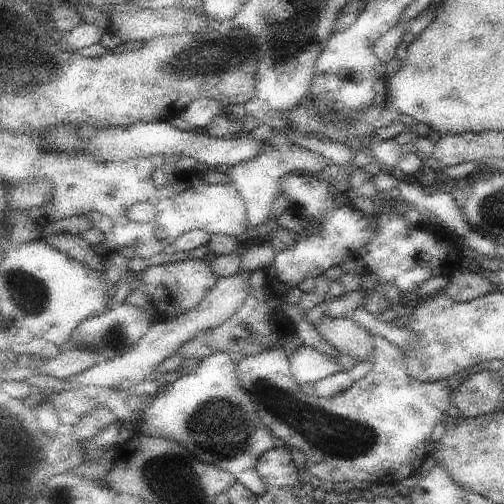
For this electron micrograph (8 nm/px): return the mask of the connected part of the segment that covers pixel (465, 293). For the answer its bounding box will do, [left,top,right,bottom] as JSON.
[445,271,499,303]

